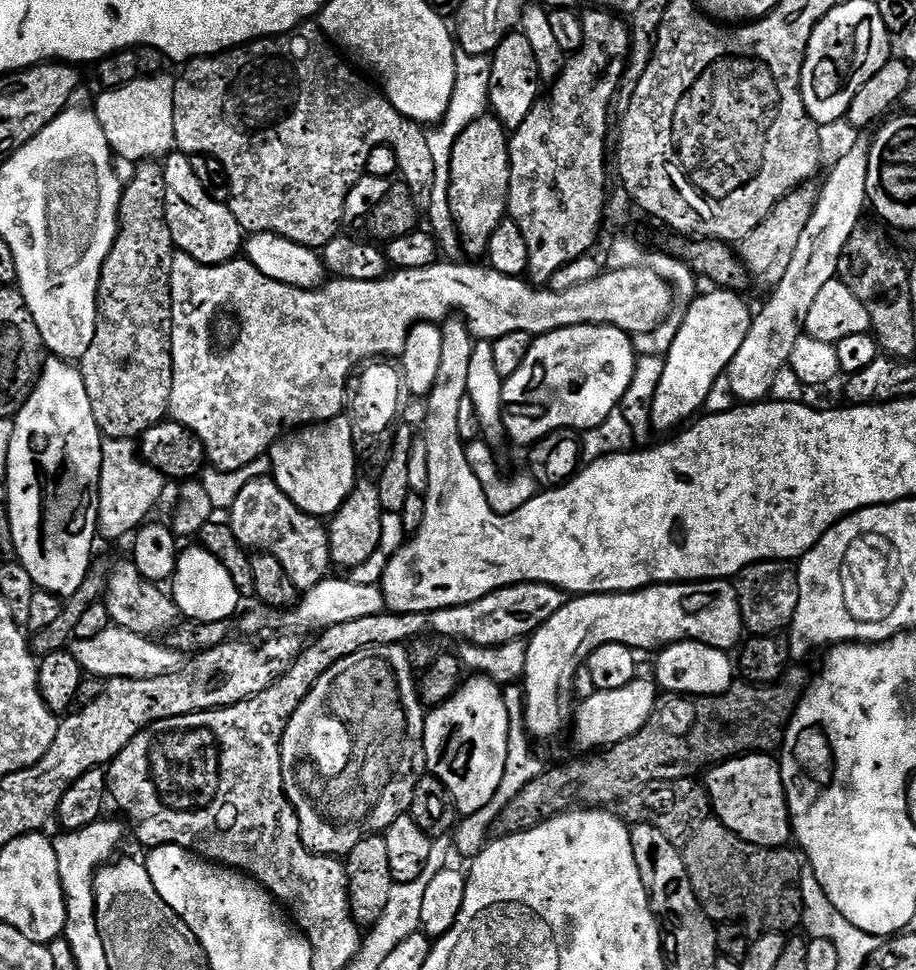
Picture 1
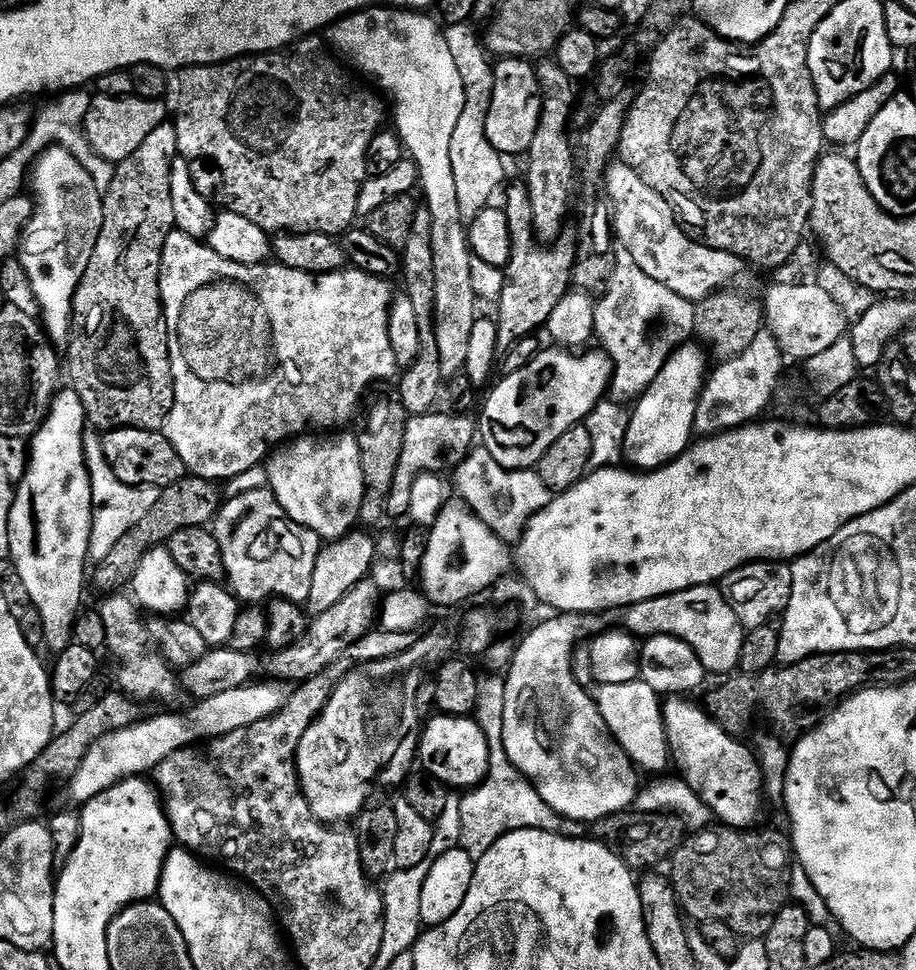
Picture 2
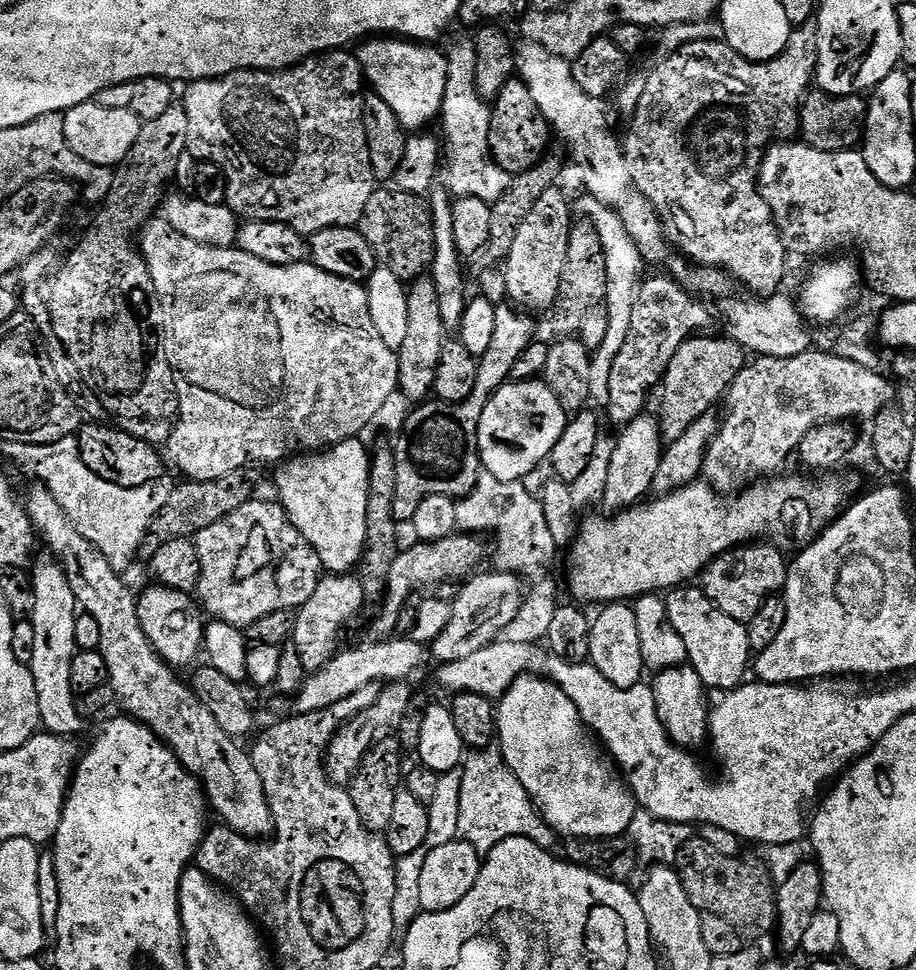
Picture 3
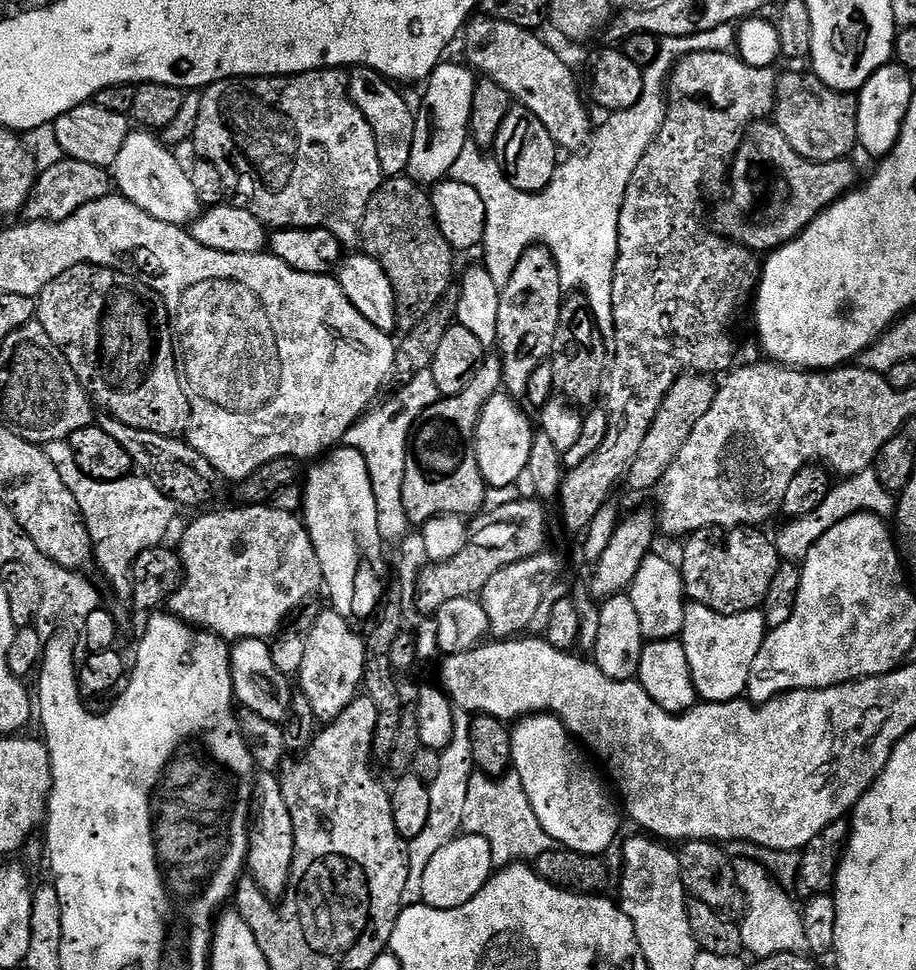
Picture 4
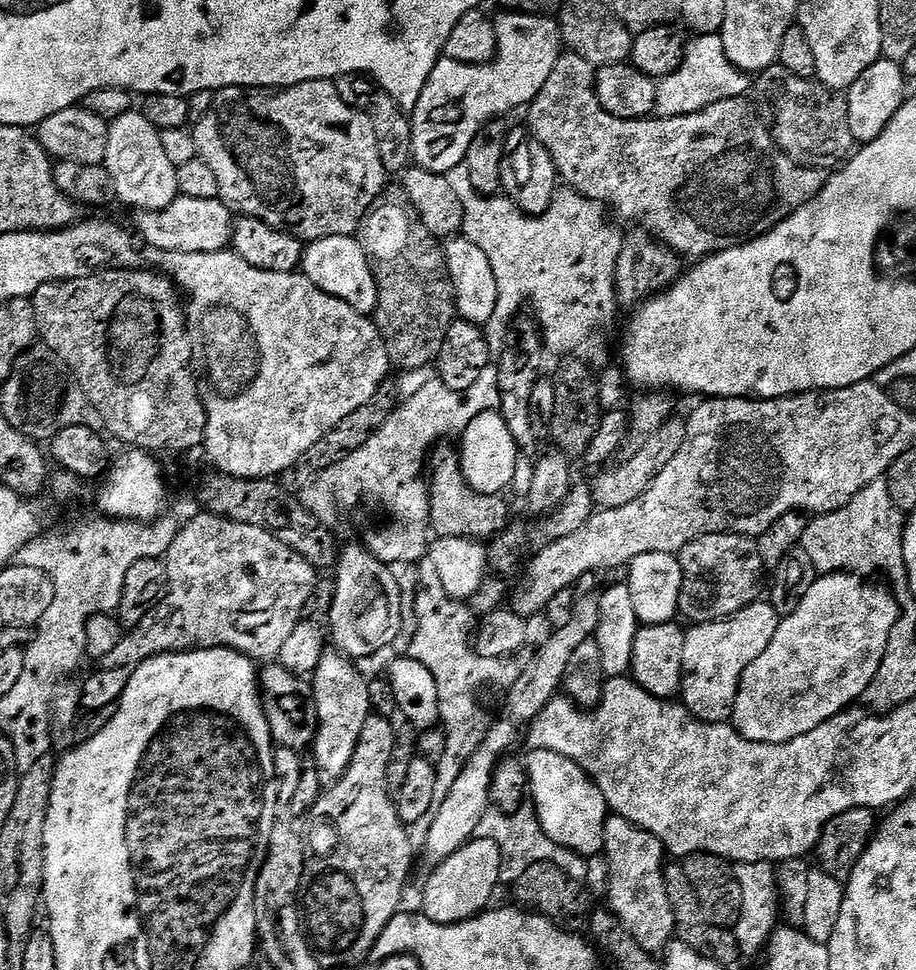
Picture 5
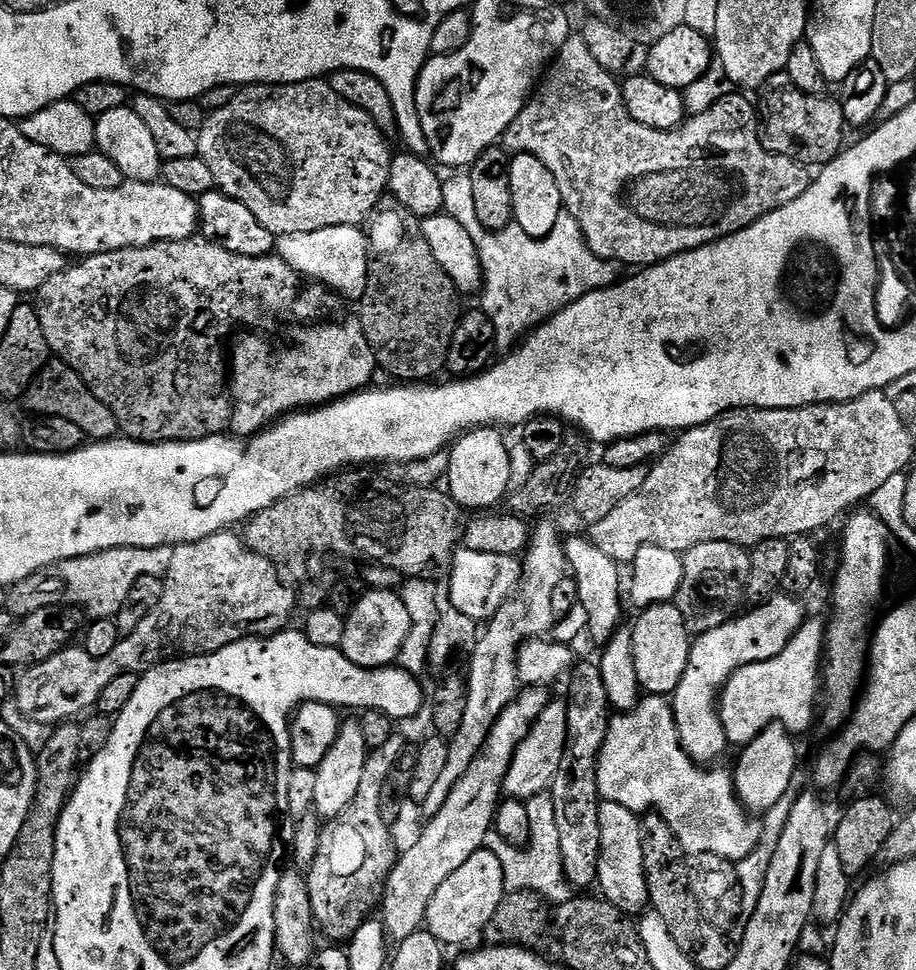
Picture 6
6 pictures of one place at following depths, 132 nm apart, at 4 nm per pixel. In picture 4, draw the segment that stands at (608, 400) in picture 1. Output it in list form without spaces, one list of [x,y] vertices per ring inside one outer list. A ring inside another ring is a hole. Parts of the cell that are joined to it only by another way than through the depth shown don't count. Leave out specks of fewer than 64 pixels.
[[[497,394],[486,402],[476,427],[476,453],[482,478],[488,488],[501,488],[516,484],[527,473],[530,450],[534,439],[534,424],[519,408],[517,401],[507,394]]]

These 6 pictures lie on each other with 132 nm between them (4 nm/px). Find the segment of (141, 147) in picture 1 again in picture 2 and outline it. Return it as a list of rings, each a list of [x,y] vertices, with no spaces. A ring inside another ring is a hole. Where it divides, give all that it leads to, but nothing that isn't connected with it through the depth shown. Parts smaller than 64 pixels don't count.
[[[102,96],[93,99],[89,113],[86,114],[83,129],[88,137],[89,144],[97,154],[110,161],[120,164],[138,146],[142,146],[145,138],[162,123],[169,119],[170,112],[164,109],[164,100],[143,100],[141,96]]]

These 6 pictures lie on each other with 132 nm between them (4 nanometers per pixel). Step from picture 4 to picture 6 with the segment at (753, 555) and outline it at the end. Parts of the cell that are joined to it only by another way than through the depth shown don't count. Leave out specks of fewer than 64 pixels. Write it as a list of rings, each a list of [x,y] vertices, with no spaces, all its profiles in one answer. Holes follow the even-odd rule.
[[[702,542],[683,553],[682,582],[674,601],[682,610],[689,633],[709,632],[733,619],[736,607],[746,596],[750,578],[749,549],[730,542]]]

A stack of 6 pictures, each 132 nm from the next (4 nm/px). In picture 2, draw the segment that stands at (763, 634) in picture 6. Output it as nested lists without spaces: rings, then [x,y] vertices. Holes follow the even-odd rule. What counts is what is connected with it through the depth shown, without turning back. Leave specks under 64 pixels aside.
[[[703,584],[697,588],[687,588],[631,604],[629,608],[623,609],[624,624],[639,638],[673,636],[686,642],[694,654],[698,654],[705,673],[735,673],[740,663],[746,630],[738,622],[738,614],[734,614],[727,595],[718,589],[719,587]]]

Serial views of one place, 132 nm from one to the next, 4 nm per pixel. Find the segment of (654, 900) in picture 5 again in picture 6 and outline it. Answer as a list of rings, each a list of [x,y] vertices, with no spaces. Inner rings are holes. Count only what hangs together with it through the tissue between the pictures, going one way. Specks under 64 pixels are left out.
[[[601,801],[599,806],[599,854],[596,884],[599,895],[622,911],[635,914],[648,904],[646,870],[642,854],[641,819],[624,806],[610,801]]]

